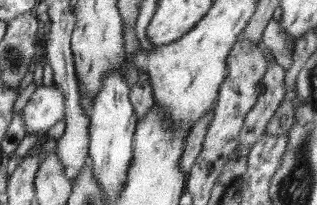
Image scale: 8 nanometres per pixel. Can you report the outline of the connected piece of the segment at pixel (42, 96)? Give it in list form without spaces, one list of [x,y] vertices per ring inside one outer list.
[[[57,83],[37,87],[22,109],[26,135],[37,135],[43,140],[45,134],[57,121],[65,119],[65,97]]]

